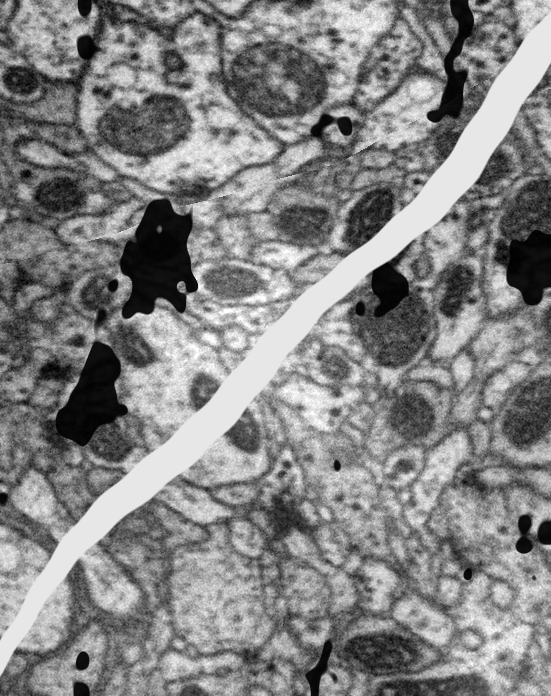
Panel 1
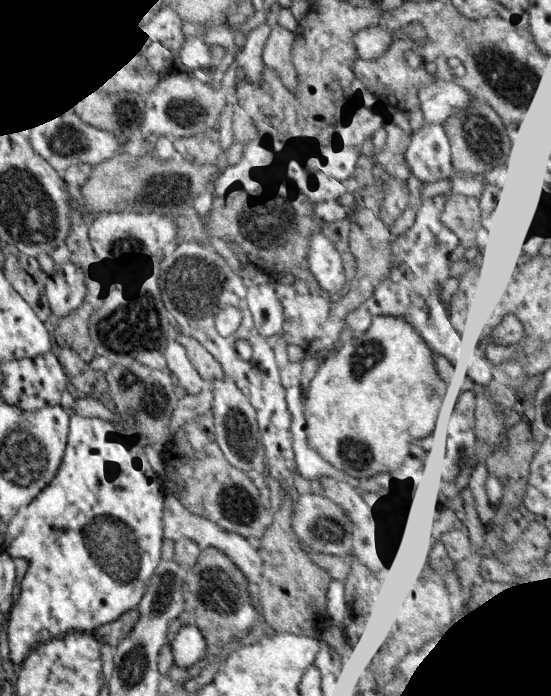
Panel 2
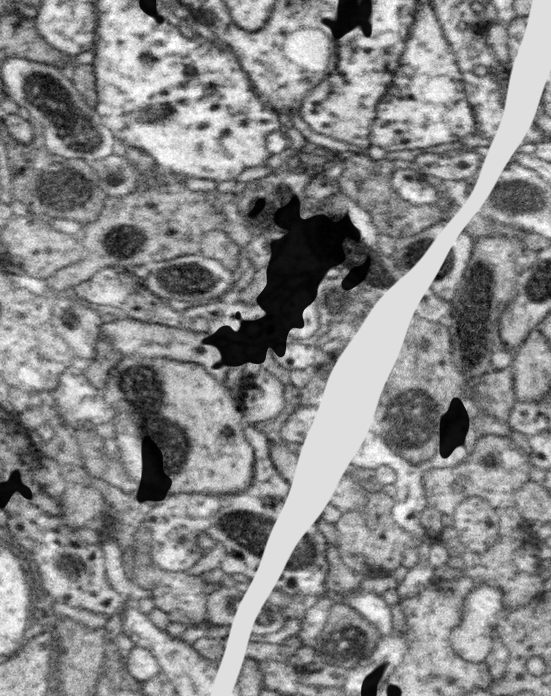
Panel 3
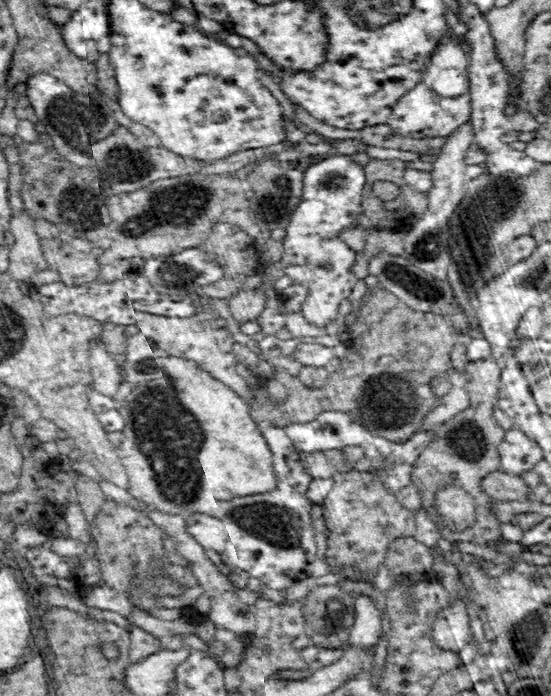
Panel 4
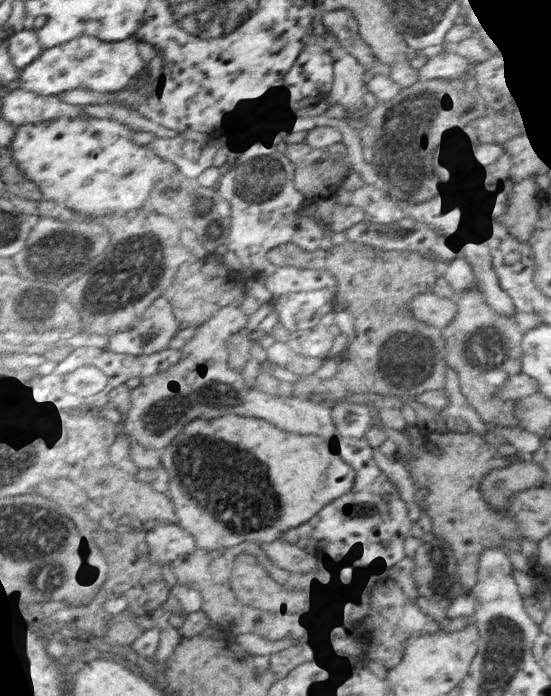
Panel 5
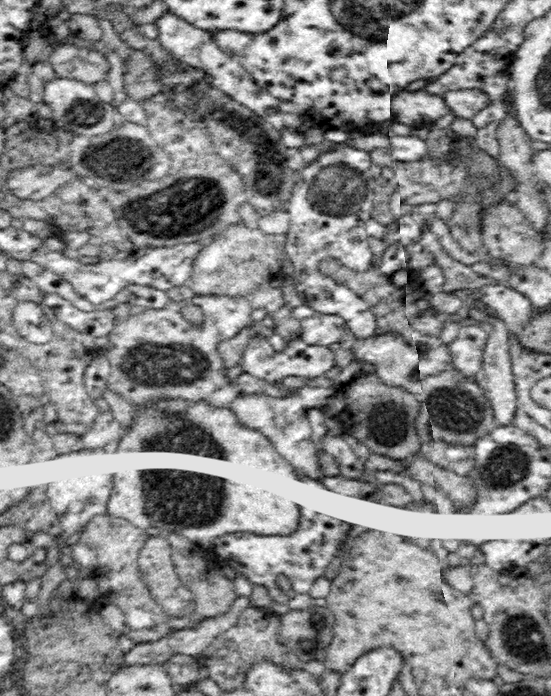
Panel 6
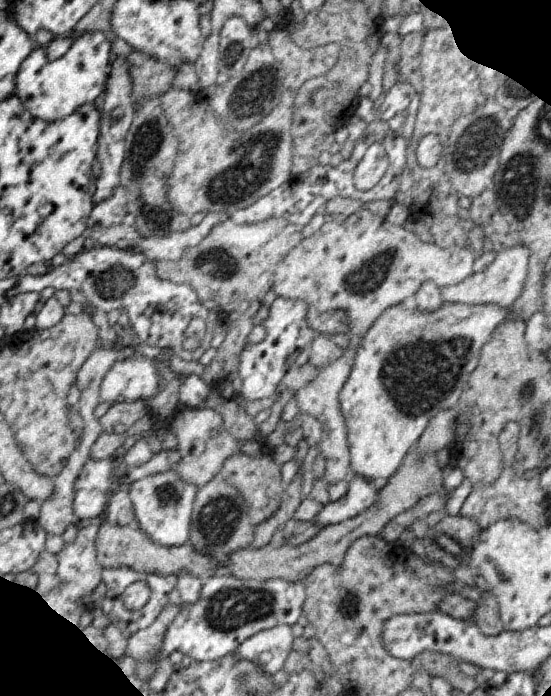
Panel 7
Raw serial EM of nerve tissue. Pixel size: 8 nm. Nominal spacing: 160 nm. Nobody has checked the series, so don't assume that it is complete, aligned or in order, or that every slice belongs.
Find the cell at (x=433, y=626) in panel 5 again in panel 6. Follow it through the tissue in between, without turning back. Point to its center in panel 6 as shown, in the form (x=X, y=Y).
(x=229, y=657)

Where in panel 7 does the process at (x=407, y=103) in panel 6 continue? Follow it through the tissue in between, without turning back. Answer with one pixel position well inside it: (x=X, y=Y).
(x=13, y=312)

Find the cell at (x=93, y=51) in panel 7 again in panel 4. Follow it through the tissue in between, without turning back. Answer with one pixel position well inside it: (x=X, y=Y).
(x=291, y=37)

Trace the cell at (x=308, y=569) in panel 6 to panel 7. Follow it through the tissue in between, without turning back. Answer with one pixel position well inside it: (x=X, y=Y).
(x=361, y=494)

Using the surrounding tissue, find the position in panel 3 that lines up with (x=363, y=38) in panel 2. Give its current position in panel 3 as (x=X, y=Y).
(x=492, y=596)

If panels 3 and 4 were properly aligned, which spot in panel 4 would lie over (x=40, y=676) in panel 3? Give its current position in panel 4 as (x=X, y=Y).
(x=50, y=689)

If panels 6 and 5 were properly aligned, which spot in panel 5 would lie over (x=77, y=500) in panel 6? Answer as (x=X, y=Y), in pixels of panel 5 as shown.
(x=156, y=553)

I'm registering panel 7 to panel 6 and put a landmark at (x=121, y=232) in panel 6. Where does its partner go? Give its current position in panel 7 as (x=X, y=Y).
(x=299, y=156)

